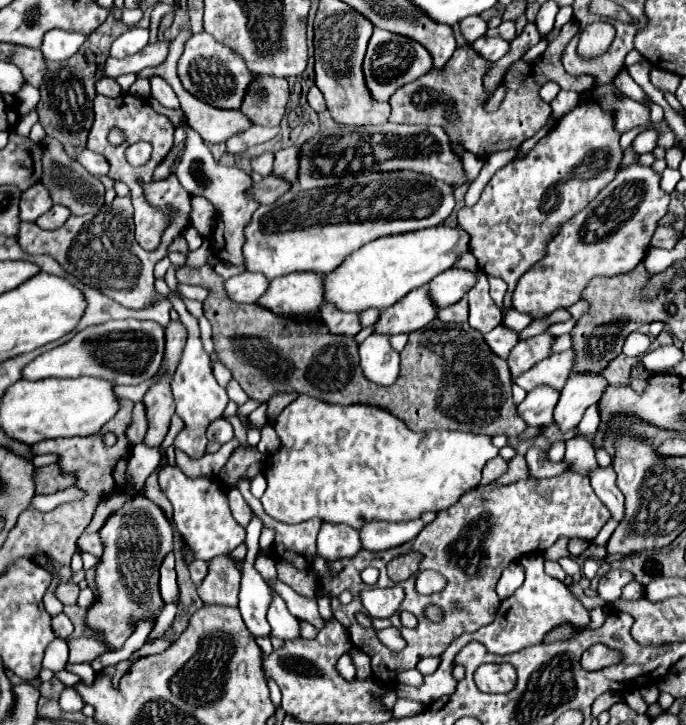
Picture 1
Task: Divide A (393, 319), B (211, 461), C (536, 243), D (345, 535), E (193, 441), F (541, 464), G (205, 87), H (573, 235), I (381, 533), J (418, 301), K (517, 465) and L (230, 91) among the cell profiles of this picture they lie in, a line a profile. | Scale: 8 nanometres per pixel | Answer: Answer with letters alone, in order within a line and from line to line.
A J
B
C
D
E
F
G L
H
I
K

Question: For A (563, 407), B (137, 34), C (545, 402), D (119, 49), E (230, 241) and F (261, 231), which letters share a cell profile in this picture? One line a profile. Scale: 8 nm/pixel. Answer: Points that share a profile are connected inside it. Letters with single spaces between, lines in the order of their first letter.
A
B D
C
E
F

